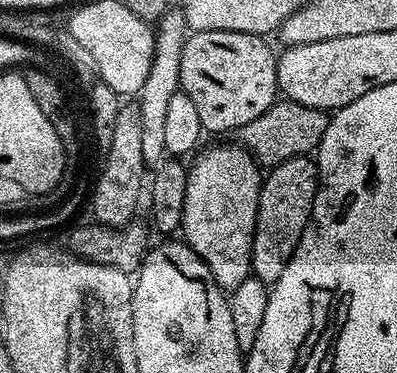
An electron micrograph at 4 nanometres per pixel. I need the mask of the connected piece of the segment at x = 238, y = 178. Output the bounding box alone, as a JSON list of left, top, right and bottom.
[182,142,262,293]

